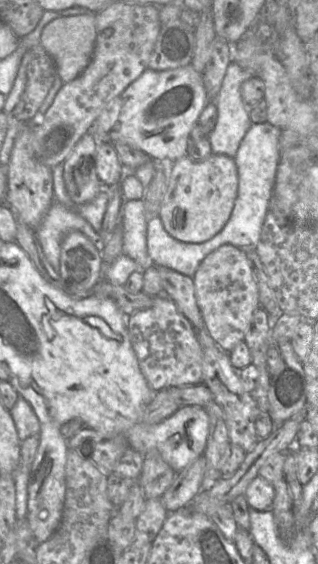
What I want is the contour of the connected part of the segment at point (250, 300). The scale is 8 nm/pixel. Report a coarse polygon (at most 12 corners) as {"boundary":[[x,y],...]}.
{"boundary":[[220,246],[192,279],[205,329],[229,352],[260,307],[245,251]]}

